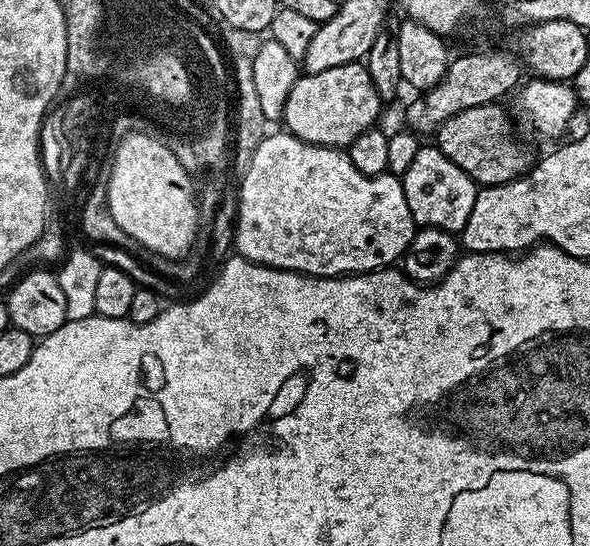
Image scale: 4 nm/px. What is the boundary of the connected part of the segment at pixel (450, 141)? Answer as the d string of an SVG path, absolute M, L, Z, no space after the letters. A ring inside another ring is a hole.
M491 104L480 108L468 108L440 124L436 132L436 145L456 168L464 168L473 182L479 187L499 186L521 178L529 171L532 157L526 150L521 150L510 135L510 122L501 110L501 105Z

